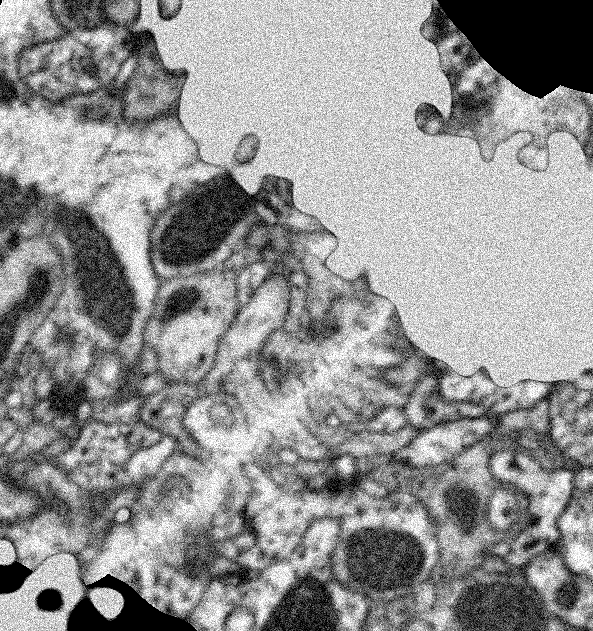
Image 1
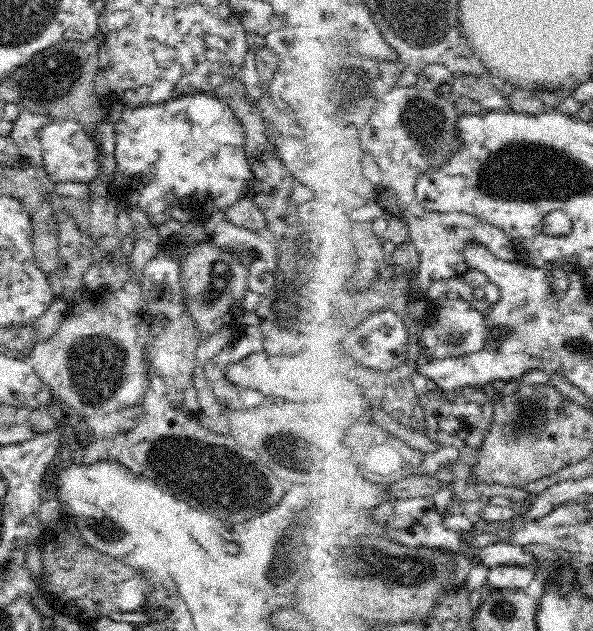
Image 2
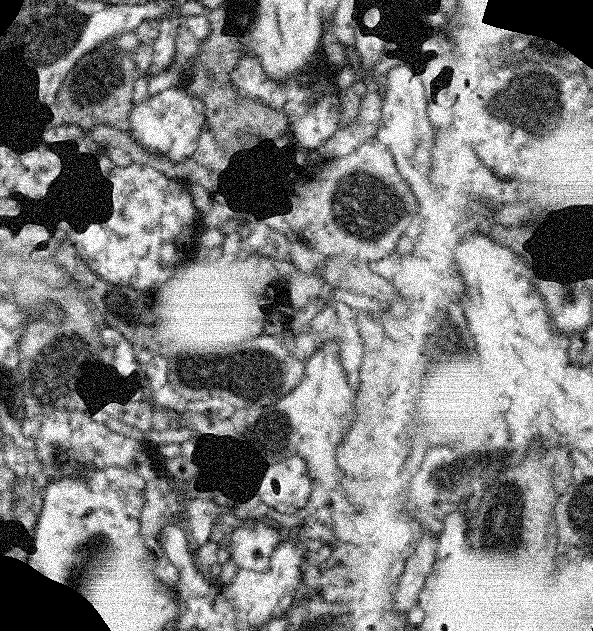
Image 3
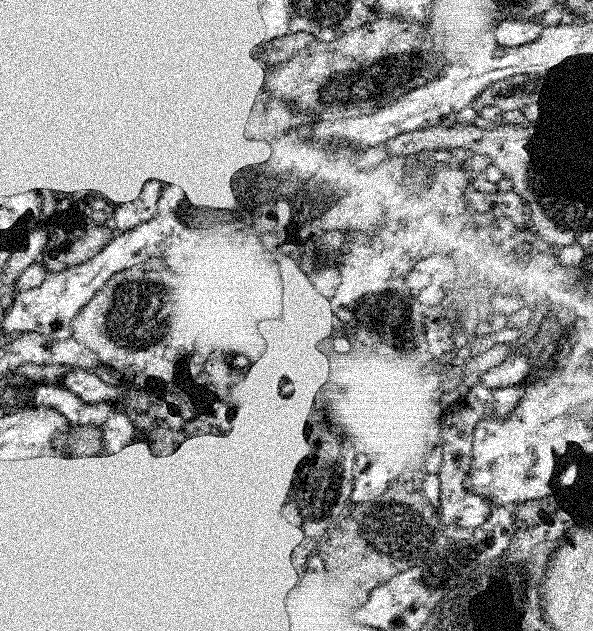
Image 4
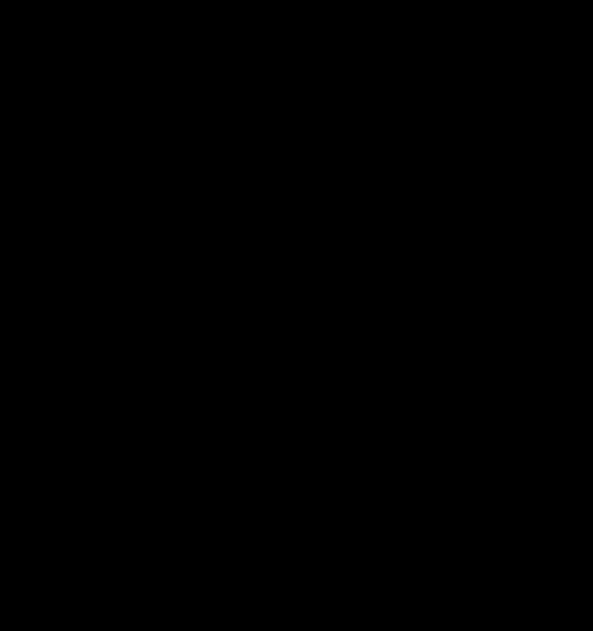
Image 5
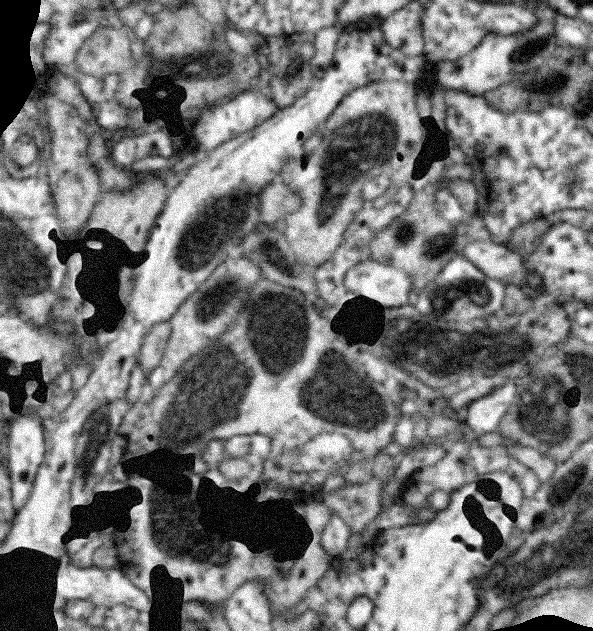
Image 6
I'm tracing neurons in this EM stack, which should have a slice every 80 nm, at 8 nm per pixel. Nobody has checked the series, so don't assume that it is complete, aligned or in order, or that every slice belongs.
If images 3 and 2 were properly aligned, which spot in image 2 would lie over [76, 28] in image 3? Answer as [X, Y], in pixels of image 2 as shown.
[5, 40]

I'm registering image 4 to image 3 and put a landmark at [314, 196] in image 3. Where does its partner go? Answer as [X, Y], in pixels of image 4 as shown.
[145, 363]

